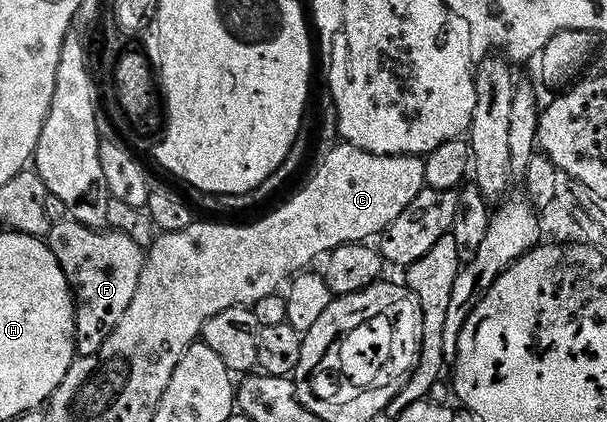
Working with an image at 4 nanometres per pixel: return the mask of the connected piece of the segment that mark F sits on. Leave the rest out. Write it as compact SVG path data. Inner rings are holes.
M73 221L51 226L48 242L56 261L60 261L68 277L70 290L74 292L74 317L78 320L74 338L77 354L94 355L104 345L104 341L108 341L116 325L120 325L120 317L128 313L128 305L132 305L132 297L136 297L136 285L140 285L140 273L144 262L143 248L138 247L131 237L120 231L85 227Z

